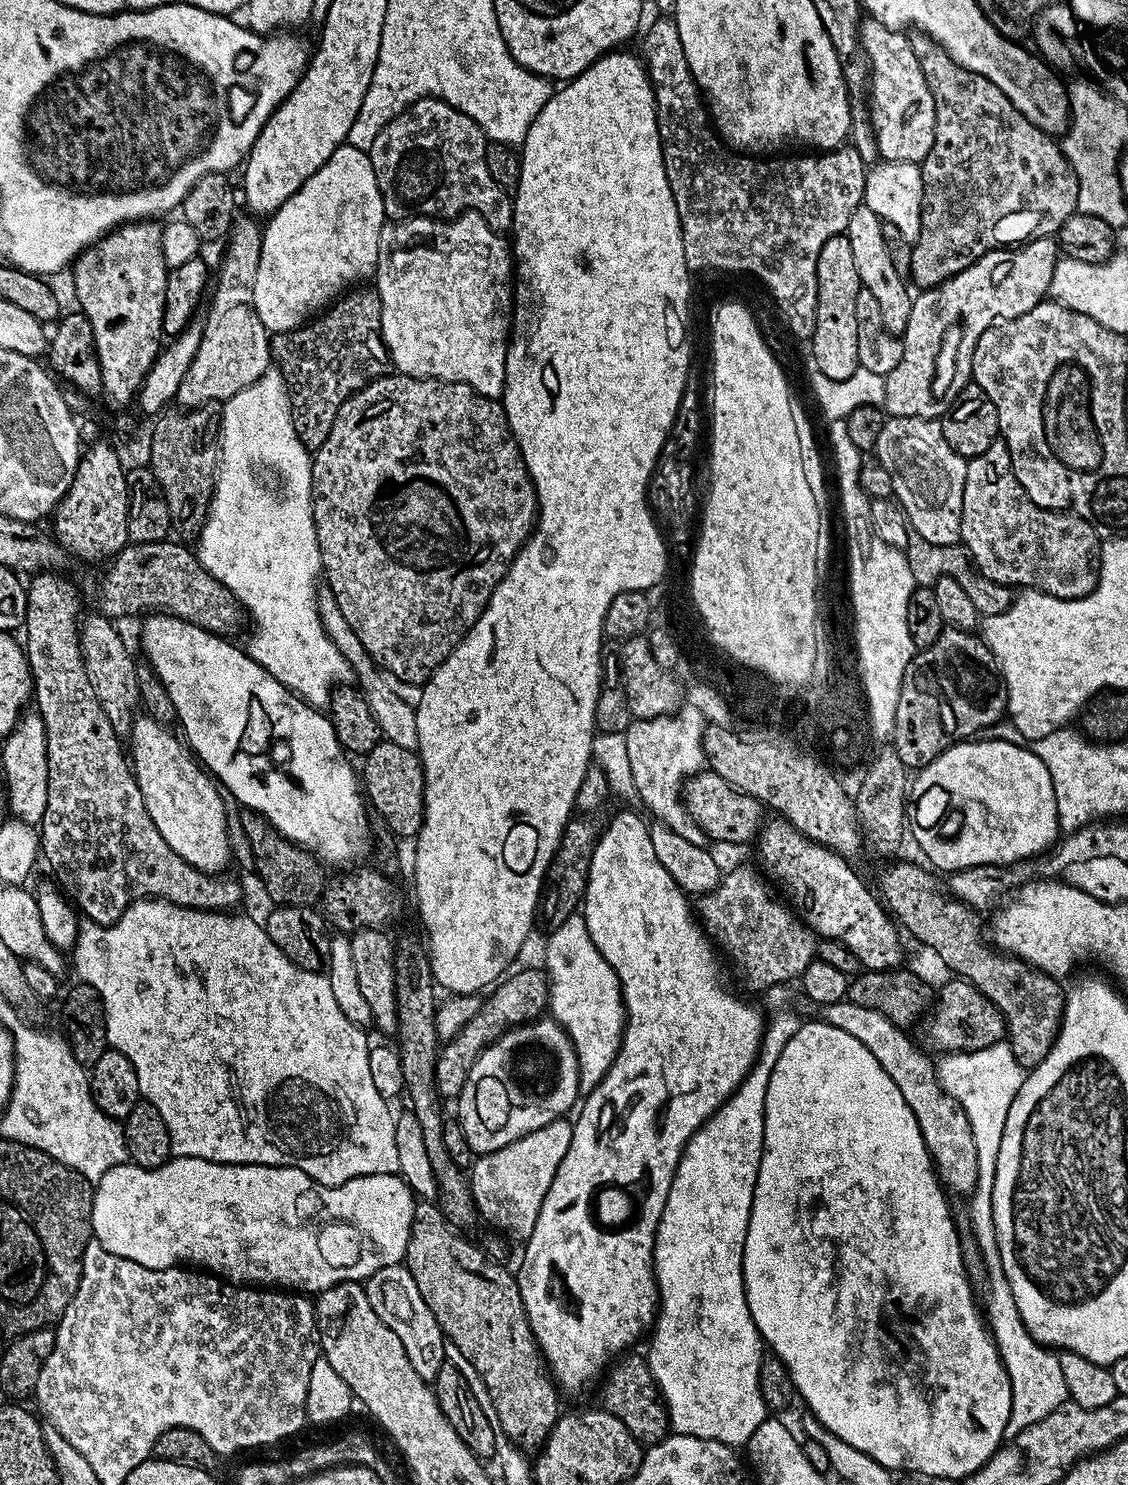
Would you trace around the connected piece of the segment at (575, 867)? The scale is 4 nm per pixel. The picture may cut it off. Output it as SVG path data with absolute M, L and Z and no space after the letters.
M578 814L571 817L564 828L563 838L547 868L537 911L537 921L546 924L547 931L557 929L566 922L566 918L575 915L583 901L585 886L588 884L590 862L604 829L603 821L600 822L599 818L600 816L596 814Z

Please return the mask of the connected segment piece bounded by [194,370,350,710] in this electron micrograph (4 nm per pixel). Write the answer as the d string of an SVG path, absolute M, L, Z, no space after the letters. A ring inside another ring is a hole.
M269 370L265 372L262 378L255 380L250 386L238 390L229 400L223 401L222 415L220 417L220 462L216 469L216 488L212 492L212 498L208 505L208 519L201 526L198 539L200 541L194 544L194 551L197 558L202 562L202 566L218 582L222 582L230 591L236 595L240 601L243 611L252 615L252 620L256 623L256 629L252 632L252 637L246 643L246 651L252 659L257 660L260 665L266 669L284 688L289 688L296 693L306 704L311 704L313 708L321 710L327 709L328 699L332 697L333 688L343 685L347 676L350 676L350 665L347 658L334 646L334 642L326 634L326 630L320 621L320 605L318 603L318 587L316 588L316 579L319 581L322 576L320 566L320 547L316 541L316 527L312 521L312 456L306 446L298 438L294 430L292 421L292 404L288 400L289 390L284 385L282 374L278 370ZM256 463L276 464L276 472L280 475L280 480L284 483L284 496L275 496L266 485L260 484L260 476L256 473Z

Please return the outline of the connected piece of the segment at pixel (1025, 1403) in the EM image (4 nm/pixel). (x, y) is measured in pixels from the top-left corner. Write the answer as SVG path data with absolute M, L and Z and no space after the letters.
M1007 1042L973 1052L954 1052L945 1055L941 1060L944 1060L938 1064L941 1089L955 1098L964 1109L977 1146L979 1180L970 1196L972 1224L976 1227L975 1243L986 1265L986 1284L992 1287L992 1305L986 1308L986 1320L992 1338L996 1342L996 1349L1000 1352L1006 1374L1010 1378L1012 1405L1004 1435L1011 1438L1022 1434L1022 1430L1034 1426L1034 1422L1042 1422L1046 1414L1058 1410L1058 1406L1062 1406L1068 1399L1066 1378L1062 1378L1059 1355L1053 1349L1037 1342L1026 1330L1022 1314L1018 1314L1014 1294L1000 1265L1000 1251L996 1245L996 1231L992 1217L992 1183L996 1177L998 1146L1002 1146L1002 1130L1006 1126L1006 1114L1010 1114L1010 1102L1014 1102L1022 1086L1026 1069L1018 1062L1011 1044Z

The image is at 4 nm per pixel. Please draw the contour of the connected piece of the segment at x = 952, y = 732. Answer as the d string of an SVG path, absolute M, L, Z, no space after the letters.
M945 627L938 642L929 648L919 649L906 666L902 690L898 694L896 721L890 726L890 744L896 748L908 770L919 770L934 762L934 758L950 746L975 737L983 727L994 726L1004 720L1007 711L1008 691L1004 675L1000 673L1000 663L991 648L984 645L975 631L964 632L961 628Z

